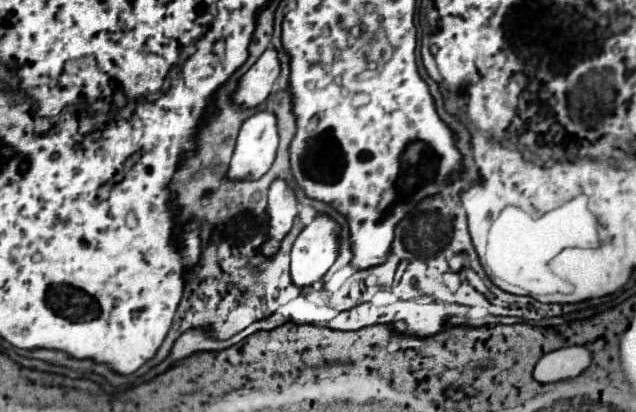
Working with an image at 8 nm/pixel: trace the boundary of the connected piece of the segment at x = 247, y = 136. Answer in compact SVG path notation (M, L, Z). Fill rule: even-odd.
M269 110L255 112L243 122L239 130L235 154L231 158L227 176L231 176L231 180L251 180L263 176L275 160L277 144L279 134L275 114Z

